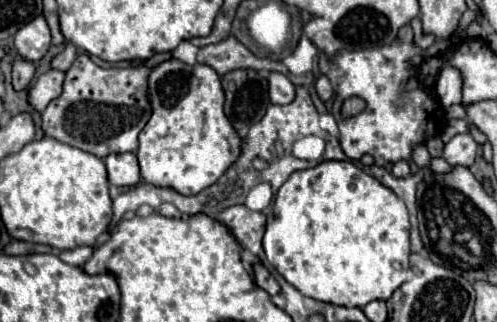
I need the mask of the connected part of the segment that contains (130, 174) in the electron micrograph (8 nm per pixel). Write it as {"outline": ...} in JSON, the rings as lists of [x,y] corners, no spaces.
{"outline":[[[124,152],[124,154],[110,154],[104,158],[106,170],[108,170],[108,180],[114,186],[134,186],[140,180],[140,170],[138,170],[138,160],[134,152]]]}

